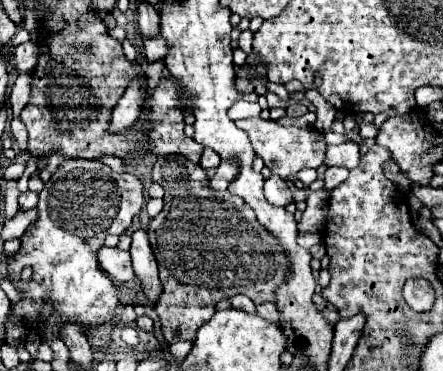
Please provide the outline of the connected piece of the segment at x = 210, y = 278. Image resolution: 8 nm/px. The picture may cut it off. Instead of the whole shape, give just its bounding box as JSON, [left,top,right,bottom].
[149,154,283,344]

